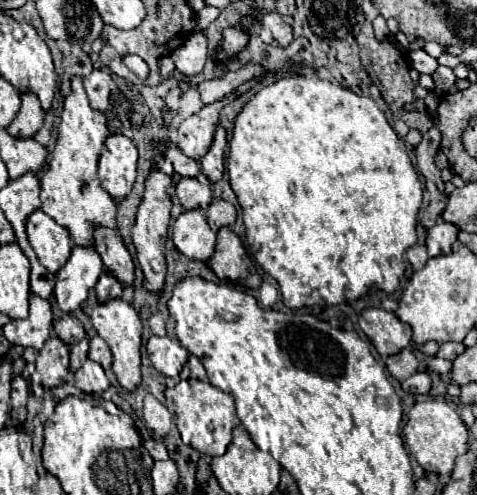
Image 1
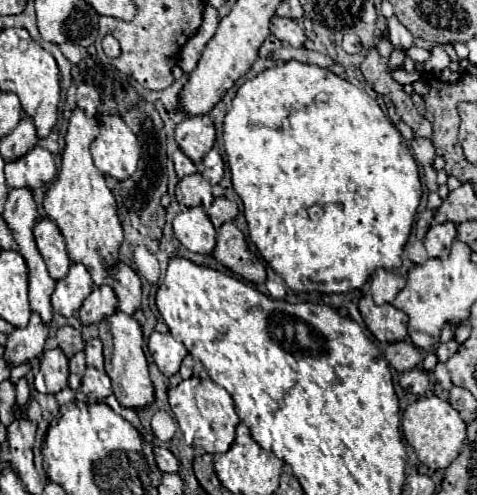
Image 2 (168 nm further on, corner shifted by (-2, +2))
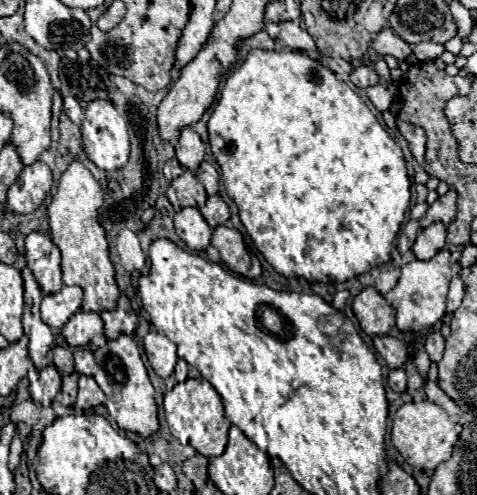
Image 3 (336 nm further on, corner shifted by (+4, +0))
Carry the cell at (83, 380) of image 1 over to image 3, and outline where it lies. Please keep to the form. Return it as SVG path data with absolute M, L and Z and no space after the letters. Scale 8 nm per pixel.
M80 375L78 379L78 401L76 401L76 409L80 411L88 411L96 405L104 403L104 391L100 391L98 383L94 381L94 377L88 375Z

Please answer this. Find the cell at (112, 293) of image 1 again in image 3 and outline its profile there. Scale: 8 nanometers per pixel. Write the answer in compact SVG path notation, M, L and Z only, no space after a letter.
M78 311L62 327L60 333L62 333L62 337L66 339L66 343L70 347L82 347L82 345L88 345L94 335L102 335L104 333L104 323L102 323L98 313Z

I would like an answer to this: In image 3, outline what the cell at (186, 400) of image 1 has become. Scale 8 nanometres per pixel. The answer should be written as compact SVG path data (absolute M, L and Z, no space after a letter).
M186 379L184 383L178 383L164 395L164 409L170 431L182 445L185 445L185 437L188 437L188 444L204 457L218 457L224 453L232 423L224 415L220 395L206 379Z

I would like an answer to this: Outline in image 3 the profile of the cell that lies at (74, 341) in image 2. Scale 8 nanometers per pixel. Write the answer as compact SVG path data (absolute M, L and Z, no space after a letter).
M54 347L52 349L52 361L62 377L74 373L74 361L72 361L72 349L70 347Z

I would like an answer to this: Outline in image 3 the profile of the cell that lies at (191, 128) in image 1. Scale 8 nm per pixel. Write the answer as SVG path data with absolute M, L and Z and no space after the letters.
M190 127L182 129L180 139L176 143L176 159L180 161L180 165L190 171L196 171L204 159L204 153L206 153L206 147L198 137L198 133L192 131Z

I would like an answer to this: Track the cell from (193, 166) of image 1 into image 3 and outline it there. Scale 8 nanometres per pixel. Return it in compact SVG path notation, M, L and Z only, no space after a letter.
M170 159L170 161L164 163L164 177L166 177L166 181L172 181L172 179L176 179L182 173L184 173L184 167L176 159Z

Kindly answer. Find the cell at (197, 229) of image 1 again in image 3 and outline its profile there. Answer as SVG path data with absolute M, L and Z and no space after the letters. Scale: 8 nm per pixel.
M184 207L174 215L174 227L178 237L194 251L202 251L210 245L212 229L196 207Z

